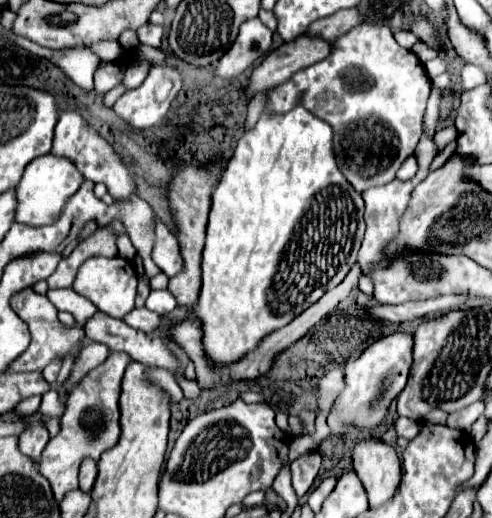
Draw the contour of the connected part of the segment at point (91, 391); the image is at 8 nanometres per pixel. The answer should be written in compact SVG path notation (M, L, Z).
M112 351L102 365L88 371L80 383L68 391L66 409L60 419L60 433L48 441L40 459L40 473L50 481L56 501L62 501L68 491L78 489L78 473L86 457L100 461L104 451L116 447L120 439L120 381L128 363L130 357L126 353Z

